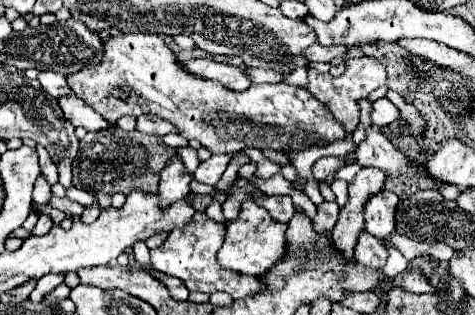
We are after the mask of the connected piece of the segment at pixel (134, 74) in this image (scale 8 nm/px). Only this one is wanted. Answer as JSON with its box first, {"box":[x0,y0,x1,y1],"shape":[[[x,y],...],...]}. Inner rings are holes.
{"box":[67,33,345,153],"shape":[[[125,33],[119,37],[109,37],[103,41],[103,57],[101,63],[95,67],[85,67],[77,73],[71,73],[67,77],[67,85],[75,95],[79,95],[91,109],[95,109],[109,125],[115,125],[119,117],[123,115],[157,115],[161,119],[171,121],[185,139],[199,139],[205,149],[211,153],[237,153],[247,147],[255,149],[275,149],[275,151],[285,151],[287,147],[291,149],[305,149],[309,145],[303,145],[303,131],[313,131],[323,137],[321,143],[317,145],[327,145],[337,139],[345,139],[345,131],[341,125],[329,115],[309,91],[303,87],[293,87],[287,83],[265,83],[265,85],[251,85],[243,93],[233,93],[225,89],[217,81],[207,81],[207,79],[197,79],[195,75],[189,75],[181,63],[175,59],[173,51],[165,45],[163,37],[159,35],[147,35],[147,33]]]}

